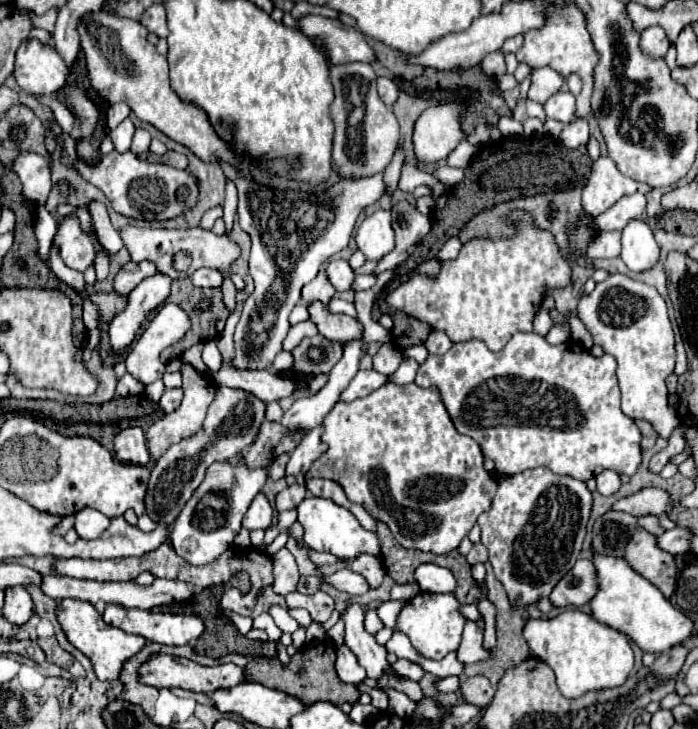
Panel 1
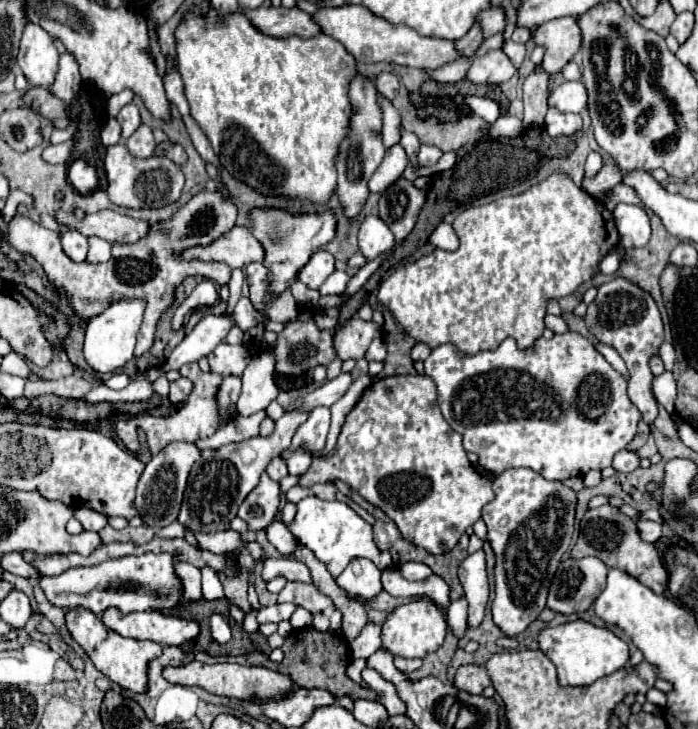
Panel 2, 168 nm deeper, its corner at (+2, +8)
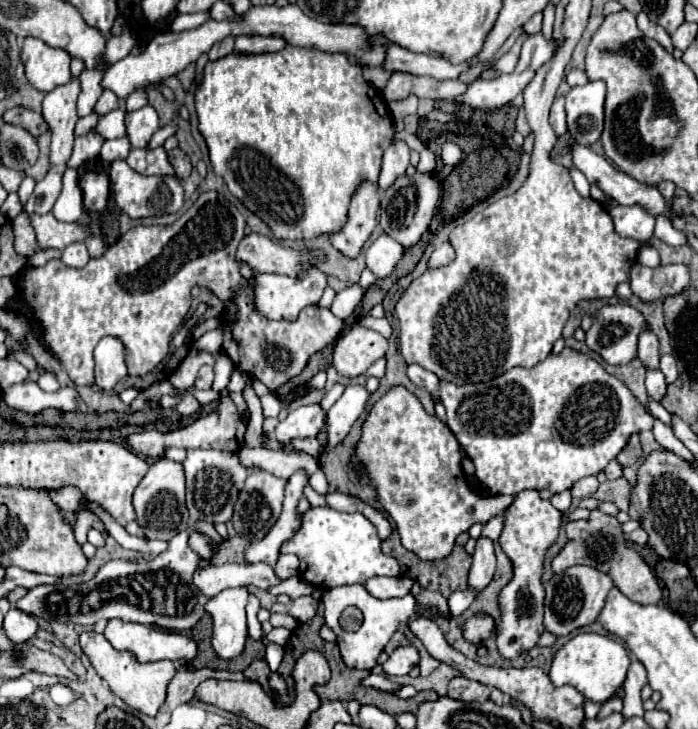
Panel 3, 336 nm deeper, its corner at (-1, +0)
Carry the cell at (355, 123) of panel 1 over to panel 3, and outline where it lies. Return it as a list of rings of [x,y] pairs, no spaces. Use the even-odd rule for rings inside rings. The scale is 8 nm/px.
[[[364,183],[358,193],[354,195],[348,211],[348,223],[340,233],[330,237],[332,247],[340,251],[348,259],[356,259],[376,229],[376,215],[378,215],[378,191],[370,183]]]

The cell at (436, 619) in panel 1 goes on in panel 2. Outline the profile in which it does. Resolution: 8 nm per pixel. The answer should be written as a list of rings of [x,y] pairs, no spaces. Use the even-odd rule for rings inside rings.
[[[419,595],[417,599],[389,611],[381,631],[383,647],[389,649],[393,655],[419,657],[419,659],[423,659],[427,653],[437,651],[443,645],[445,637],[447,637],[447,619],[429,595]]]

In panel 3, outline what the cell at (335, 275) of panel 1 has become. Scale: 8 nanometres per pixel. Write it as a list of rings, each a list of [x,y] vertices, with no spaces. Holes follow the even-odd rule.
[[[308,267],[306,273],[298,277],[286,277],[286,275],[266,275],[266,273],[252,273],[254,279],[254,307],[260,315],[272,319],[272,321],[294,321],[298,313],[308,307],[316,305],[322,297],[322,291],[326,289],[326,275],[318,267]]]

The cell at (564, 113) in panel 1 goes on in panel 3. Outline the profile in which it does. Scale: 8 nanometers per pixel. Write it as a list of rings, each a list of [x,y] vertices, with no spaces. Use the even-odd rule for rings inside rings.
[[[588,81],[582,87],[572,87],[566,95],[568,133],[580,145],[592,145],[604,129],[604,81]]]

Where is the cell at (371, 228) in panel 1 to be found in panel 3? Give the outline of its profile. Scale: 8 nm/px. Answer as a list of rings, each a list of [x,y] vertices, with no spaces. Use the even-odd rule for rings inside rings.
[[[384,233],[368,247],[366,267],[376,277],[388,277],[396,267],[396,263],[402,259],[402,253],[404,253],[404,247]]]

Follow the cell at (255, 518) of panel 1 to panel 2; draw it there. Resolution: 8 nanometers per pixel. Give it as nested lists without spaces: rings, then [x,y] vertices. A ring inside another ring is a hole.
[[[267,473],[261,475],[259,485],[247,495],[243,505],[239,507],[239,517],[249,523],[253,531],[265,529],[279,507],[279,483],[273,481]]]

